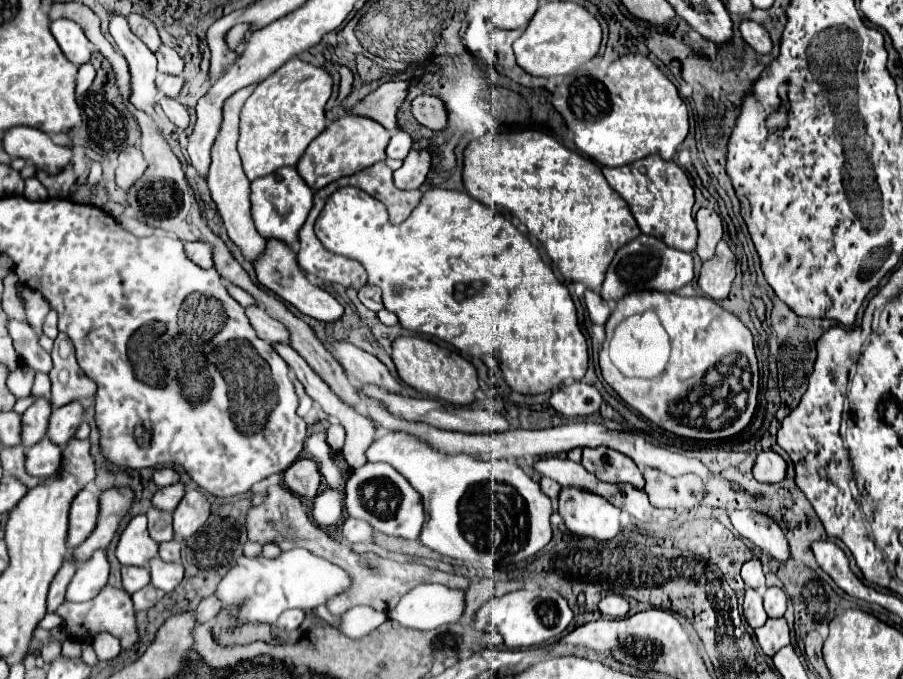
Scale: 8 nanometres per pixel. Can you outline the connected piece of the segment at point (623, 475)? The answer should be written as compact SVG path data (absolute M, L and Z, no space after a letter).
M584 448L582 466L604 482L630 482L636 488L644 486L642 472L628 456L610 448Z

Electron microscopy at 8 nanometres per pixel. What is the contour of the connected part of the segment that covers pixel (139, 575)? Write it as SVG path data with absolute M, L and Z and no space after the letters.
M124 566L122 568L122 586L128 594L134 594L148 586L150 582L150 572L148 568L138 568L138 566Z

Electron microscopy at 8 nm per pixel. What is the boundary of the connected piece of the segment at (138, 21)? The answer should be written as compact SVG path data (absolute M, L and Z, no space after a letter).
M134 12L134 14L128 16L128 24L130 24L130 30L132 30L152 52L158 50L158 46L160 46L160 36L158 36L156 26L154 26L148 18L144 18L144 16L140 16L140 14Z

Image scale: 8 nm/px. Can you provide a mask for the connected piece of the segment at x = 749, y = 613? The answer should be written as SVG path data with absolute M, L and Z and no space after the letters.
M752 588L746 590L744 616L746 616L748 624L750 624L754 630L760 628L760 626L764 626L764 622L766 622L766 618L768 618L766 612L764 612L764 608L762 608L762 594L756 592L756 590L752 590Z

